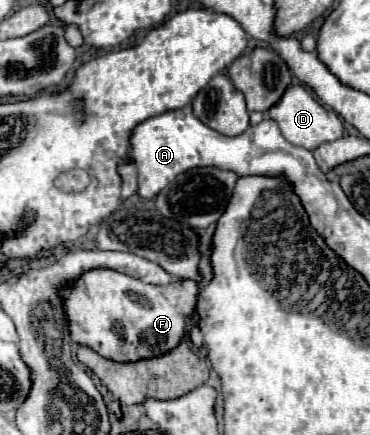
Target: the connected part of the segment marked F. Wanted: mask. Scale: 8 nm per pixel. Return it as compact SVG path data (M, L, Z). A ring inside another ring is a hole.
M94 269L64 289L62 297L74 345L86 345L110 361L128 363L176 349L186 333L184 313L196 307L198 285L184 281L160 287L112 269Z

